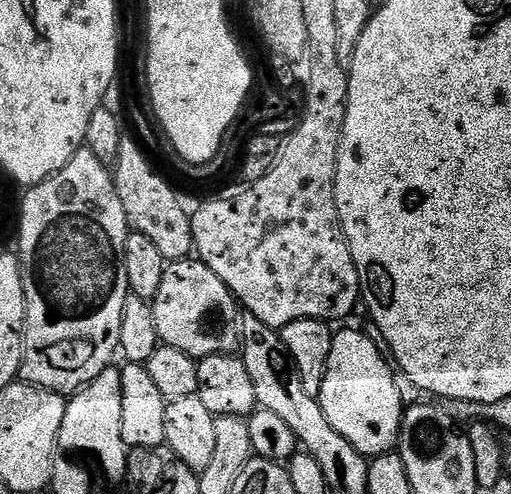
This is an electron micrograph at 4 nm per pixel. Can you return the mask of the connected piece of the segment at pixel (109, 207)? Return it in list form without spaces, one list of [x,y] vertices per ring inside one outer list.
[[[81,148],[70,156],[70,164],[62,168],[45,182],[31,187],[27,191],[24,203],[20,206],[20,275],[24,285],[24,362],[20,366],[20,378],[29,386],[39,386],[42,390],[52,390],[56,394],[71,396],[83,386],[98,377],[102,371],[113,365],[112,357],[117,357],[122,336],[122,307],[126,305],[129,296],[128,281],[126,280],[126,264],[124,263],[124,249],[130,233],[126,208],[122,208],[122,200],[118,200],[114,174],[107,165],[104,165],[94,152]]]

